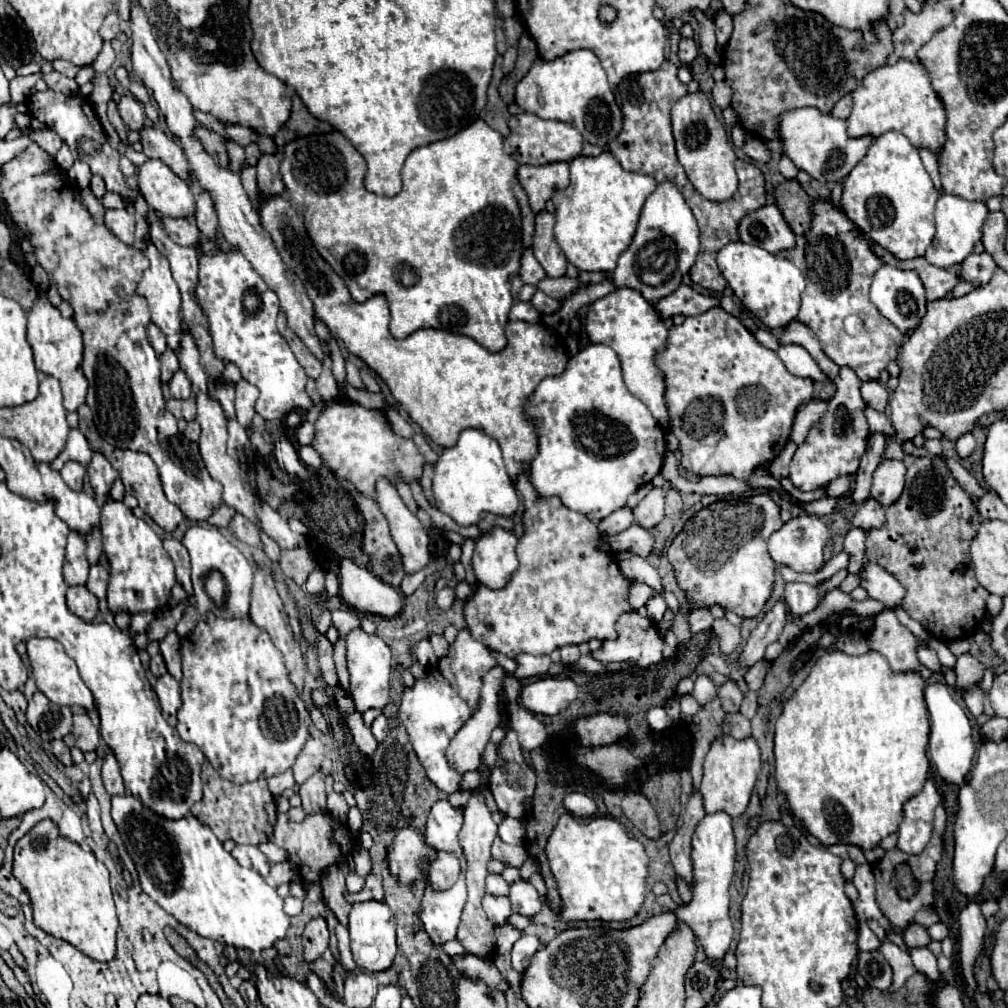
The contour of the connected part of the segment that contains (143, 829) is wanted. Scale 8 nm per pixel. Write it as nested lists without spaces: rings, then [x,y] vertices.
[[[124,794],[112,796],[112,820],[118,826],[122,842],[136,864],[142,890],[152,900],[156,900],[168,914],[172,914],[180,924],[214,942],[246,948],[252,952],[270,948],[278,938],[286,936],[290,916],[286,916],[282,910],[284,900],[276,894],[272,886],[264,882],[260,874],[256,874],[256,870],[242,868],[236,858],[232,858],[232,854],[224,850],[222,842],[212,834],[212,830],[196,816],[188,814],[180,820],[168,820],[148,810],[136,796]]]

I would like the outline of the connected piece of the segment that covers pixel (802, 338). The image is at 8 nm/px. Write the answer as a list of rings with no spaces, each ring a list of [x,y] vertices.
[[[790,322],[788,326],[786,326],[786,330],[784,330],[784,334],[780,336],[780,344],[782,344],[782,340],[788,340],[790,344],[800,344],[800,346],[804,346],[810,354],[814,354],[814,346],[816,346],[816,334],[808,328],[808,326],[804,326],[802,322]]]

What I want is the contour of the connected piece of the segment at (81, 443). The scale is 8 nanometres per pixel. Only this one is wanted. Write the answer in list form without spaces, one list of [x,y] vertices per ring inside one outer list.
[[[72,428],[64,450],[58,454],[58,458],[50,466],[52,466],[52,470],[62,470],[64,462],[70,462],[70,460],[86,466],[90,462],[90,458],[92,458],[92,450],[90,450],[84,434],[78,428]]]

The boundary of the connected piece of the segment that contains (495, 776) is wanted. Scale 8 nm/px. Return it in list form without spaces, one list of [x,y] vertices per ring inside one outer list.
[[[508,730],[506,736],[504,736],[504,740],[498,744],[498,758],[496,758],[496,766],[490,772],[488,786],[490,786],[490,792],[492,792],[494,800],[496,800],[496,804],[498,804],[498,810],[502,814],[512,816],[512,818],[522,818],[522,816],[528,814],[528,808],[524,806],[524,798],[534,794],[536,774],[524,762],[522,750],[520,750],[520,744],[518,744],[518,738],[516,738],[514,730]]]

